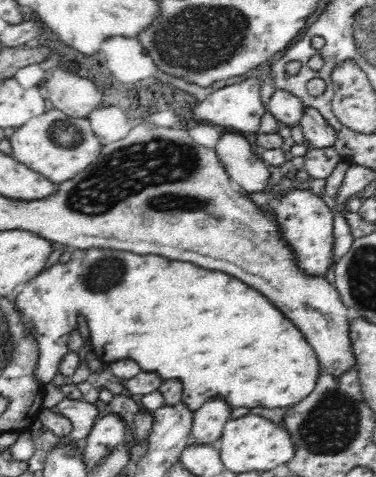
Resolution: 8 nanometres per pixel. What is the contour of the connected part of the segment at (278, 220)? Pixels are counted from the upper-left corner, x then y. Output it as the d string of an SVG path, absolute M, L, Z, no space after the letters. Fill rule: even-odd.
M288 188L286 192L282 192L280 196L270 196L266 194L266 190L260 192L246 193L241 190L243 195L254 203L254 206L265 216L270 216L270 219L275 223L277 228L277 236L281 241L291 249L294 263L296 267L306 277L318 279L325 278L332 268L335 268L337 261L336 253L334 253L334 223L333 212L320 195L310 192L310 190L300 190L300 188Z

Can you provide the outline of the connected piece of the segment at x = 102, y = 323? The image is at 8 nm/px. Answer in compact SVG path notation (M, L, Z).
M88 248L73 250L70 259L65 264L59 264L43 271L39 276L30 280L25 286L21 286L13 295L15 303L24 313L26 319L32 321L35 332L37 333L40 354L38 354L38 379L42 383L48 384L56 374L58 366L69 353L68 340L71 333L78 327L78 316L84 314L88 322L90 333L92 334L93 348L96 355L105 362L106 365L121 358L130 358L136 360L138 365L144 371L158 371L162 375L162 380L169 378L178 378L184 383L184 392L182 402L188 404L193 410L198 410L210 398L222 396L230 400L230 405L234 410L238 406L246 409L253 409L254 406L266 409L287 408L296 405L298 402L307 398L307 396L317 387L318 378L321 375L321 364L318 360L315 350L306 341L304 334L290 322L260 290L248 286L246 282L238 280L236 276L230 276L220 270L206 270L202 266L196 266L192 262L184 262L178 259L171 259L158 253L139 255L130 251L121 251L118 249Z

